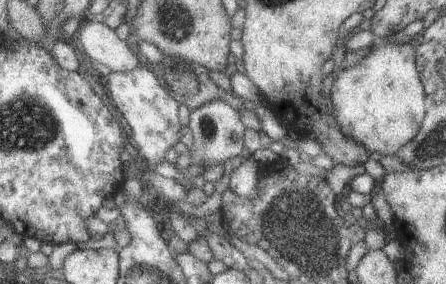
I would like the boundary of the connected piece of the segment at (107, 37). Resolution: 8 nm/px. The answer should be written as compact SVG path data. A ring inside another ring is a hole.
M89 17L83 20L79 42L98 70L127 73L140 66L131 44L120 38L104 21L94 23Z

